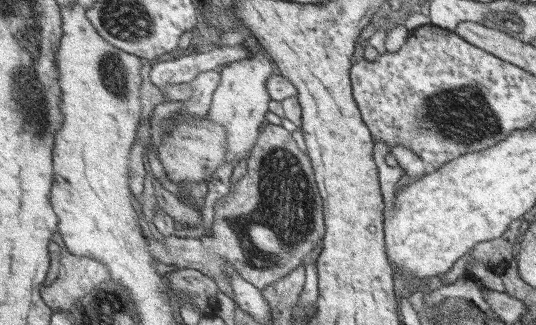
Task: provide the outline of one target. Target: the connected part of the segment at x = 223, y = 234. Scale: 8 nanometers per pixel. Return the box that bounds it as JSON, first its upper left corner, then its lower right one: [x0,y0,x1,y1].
[147,124,325,297]

